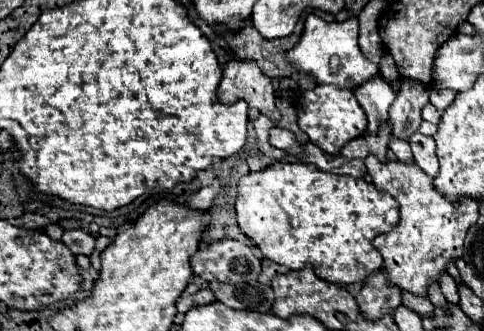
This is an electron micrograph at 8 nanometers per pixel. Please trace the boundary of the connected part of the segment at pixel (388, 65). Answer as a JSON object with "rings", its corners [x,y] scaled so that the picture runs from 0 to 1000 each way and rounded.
{"rings":[[[789,160],[785,184],[781,184],[781,202],[785,202],[785,221],[789,221],[802,245],[822,239],[822,215],[818,215],[818,196],[814,196],[814,178],[810,178],[806,160]]]}

